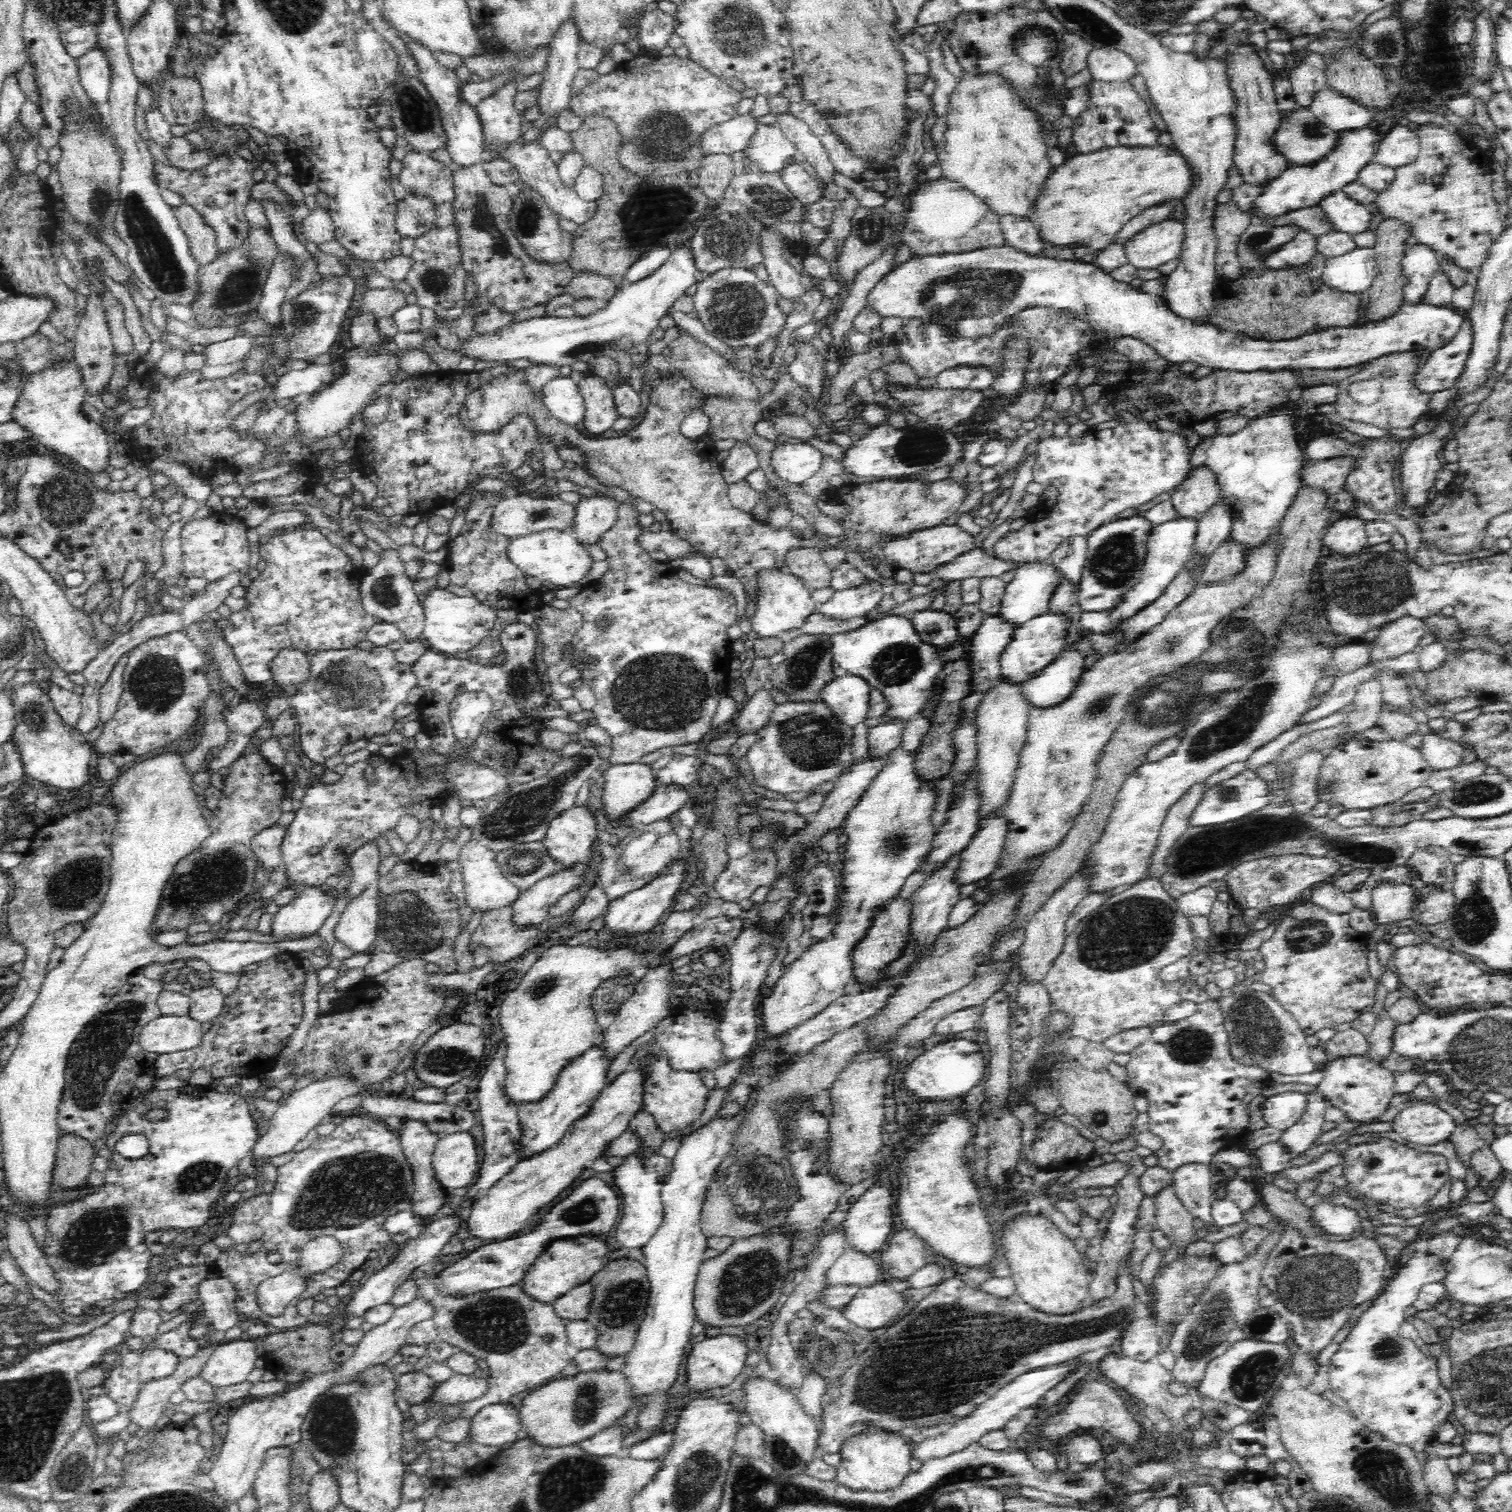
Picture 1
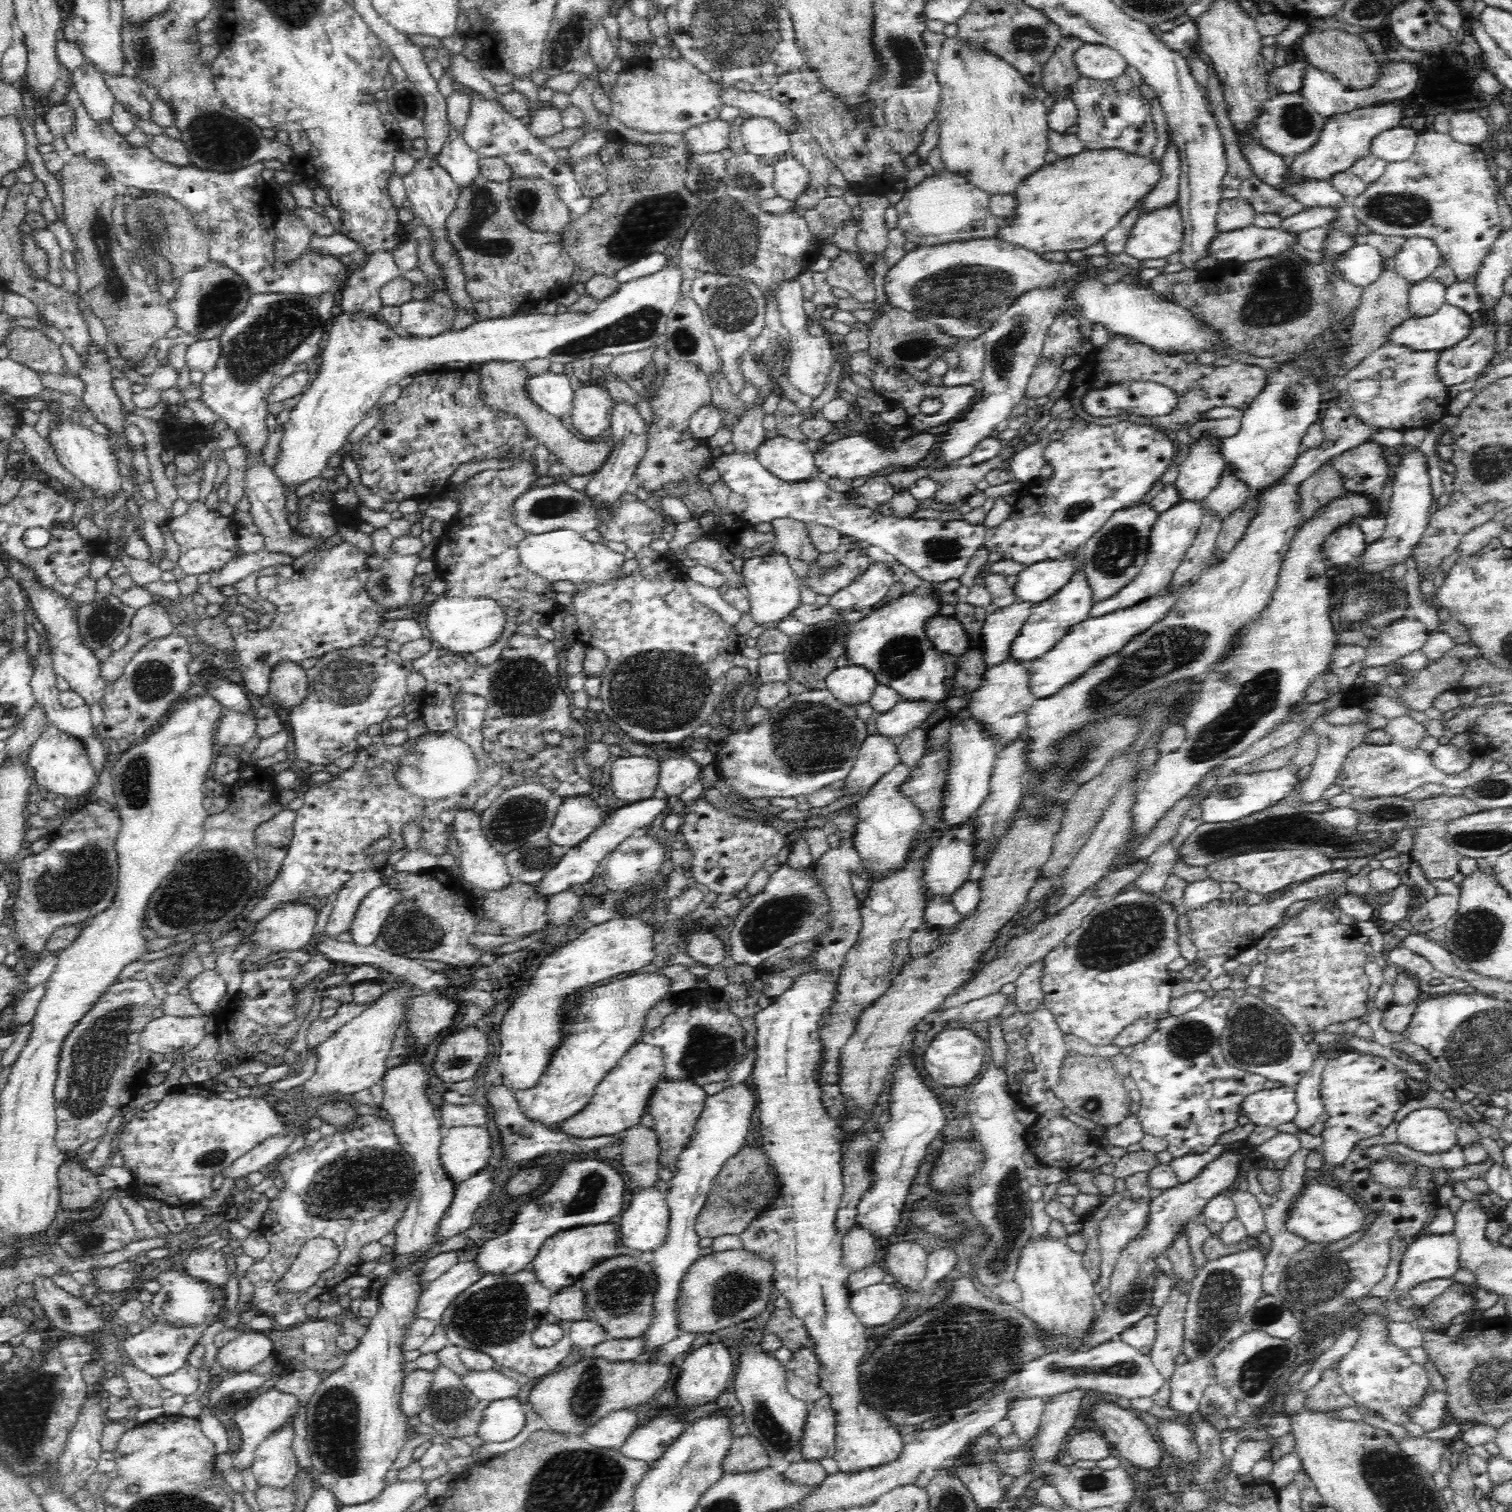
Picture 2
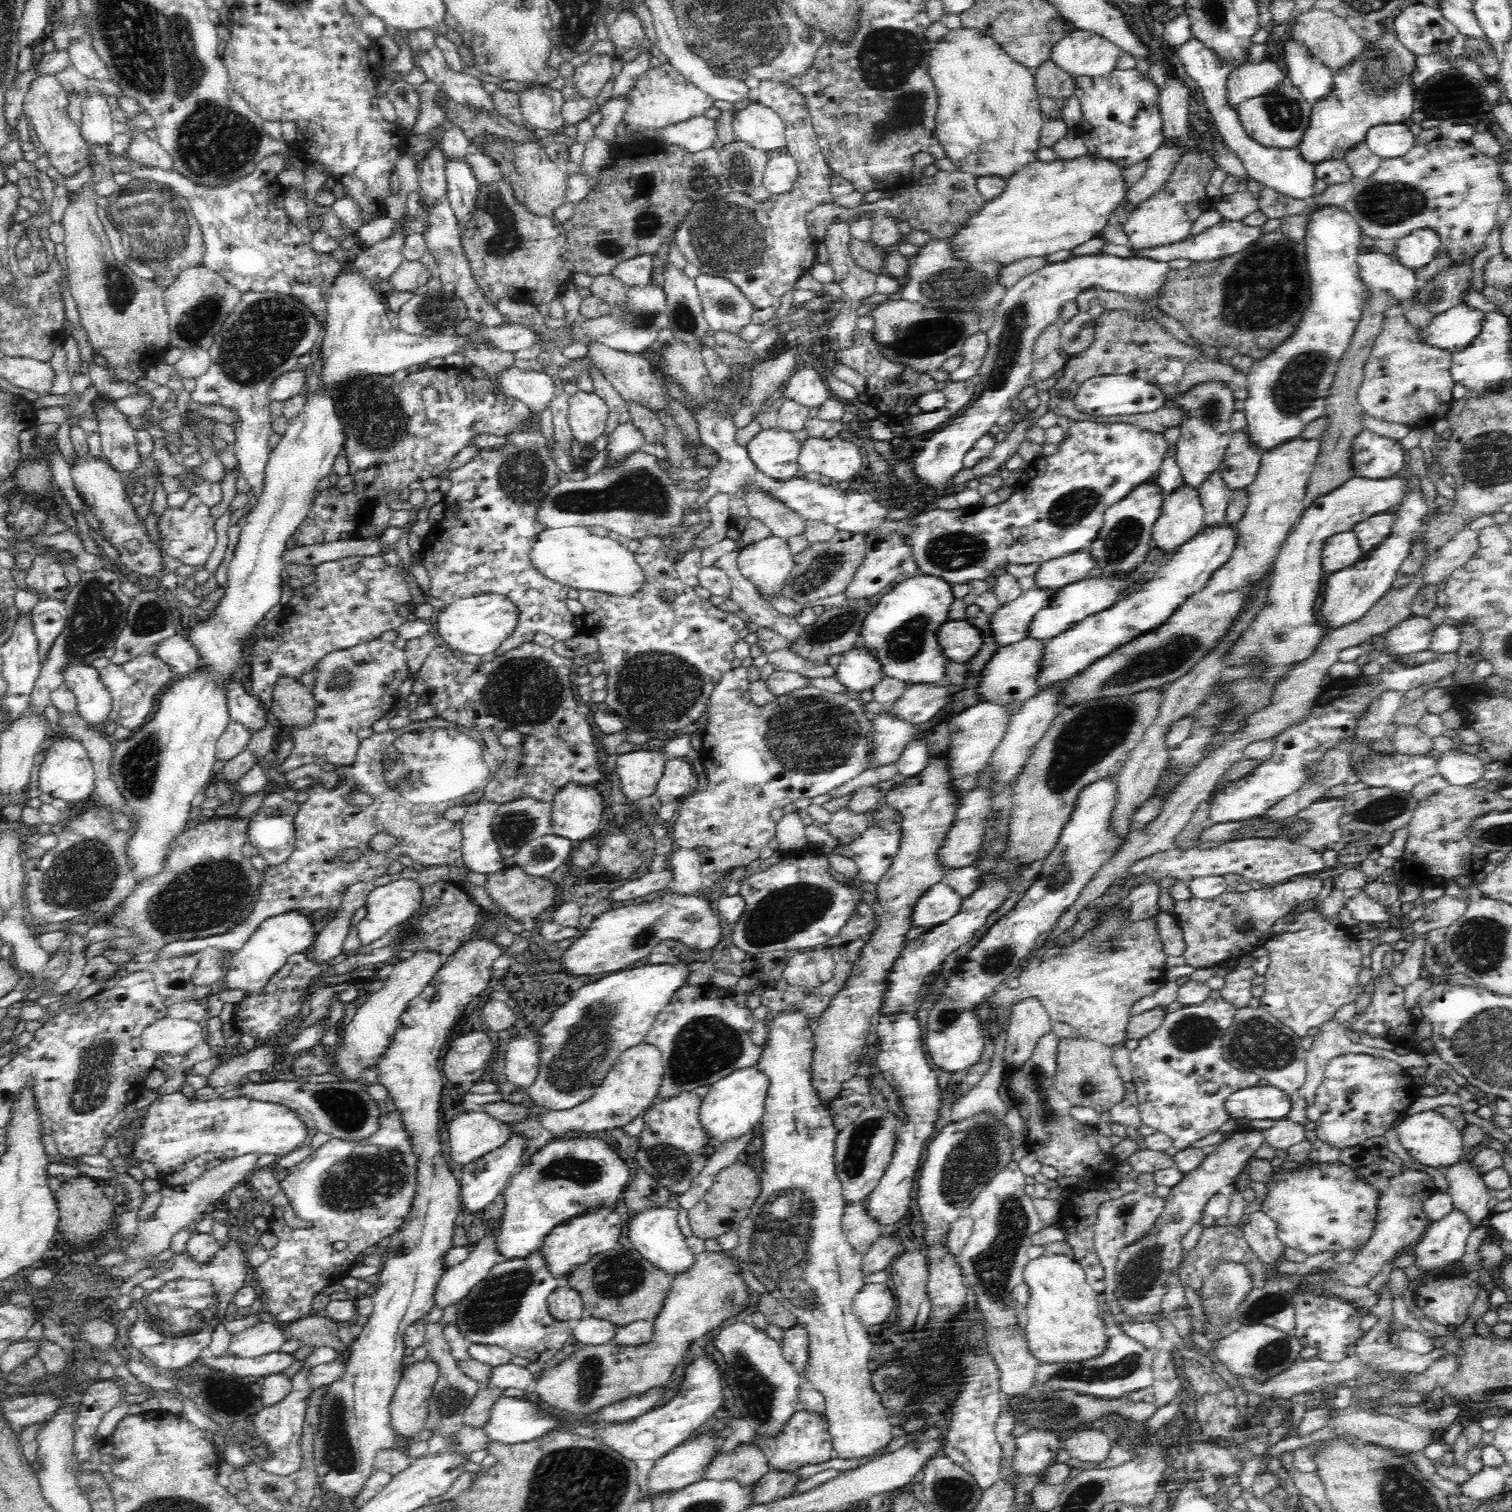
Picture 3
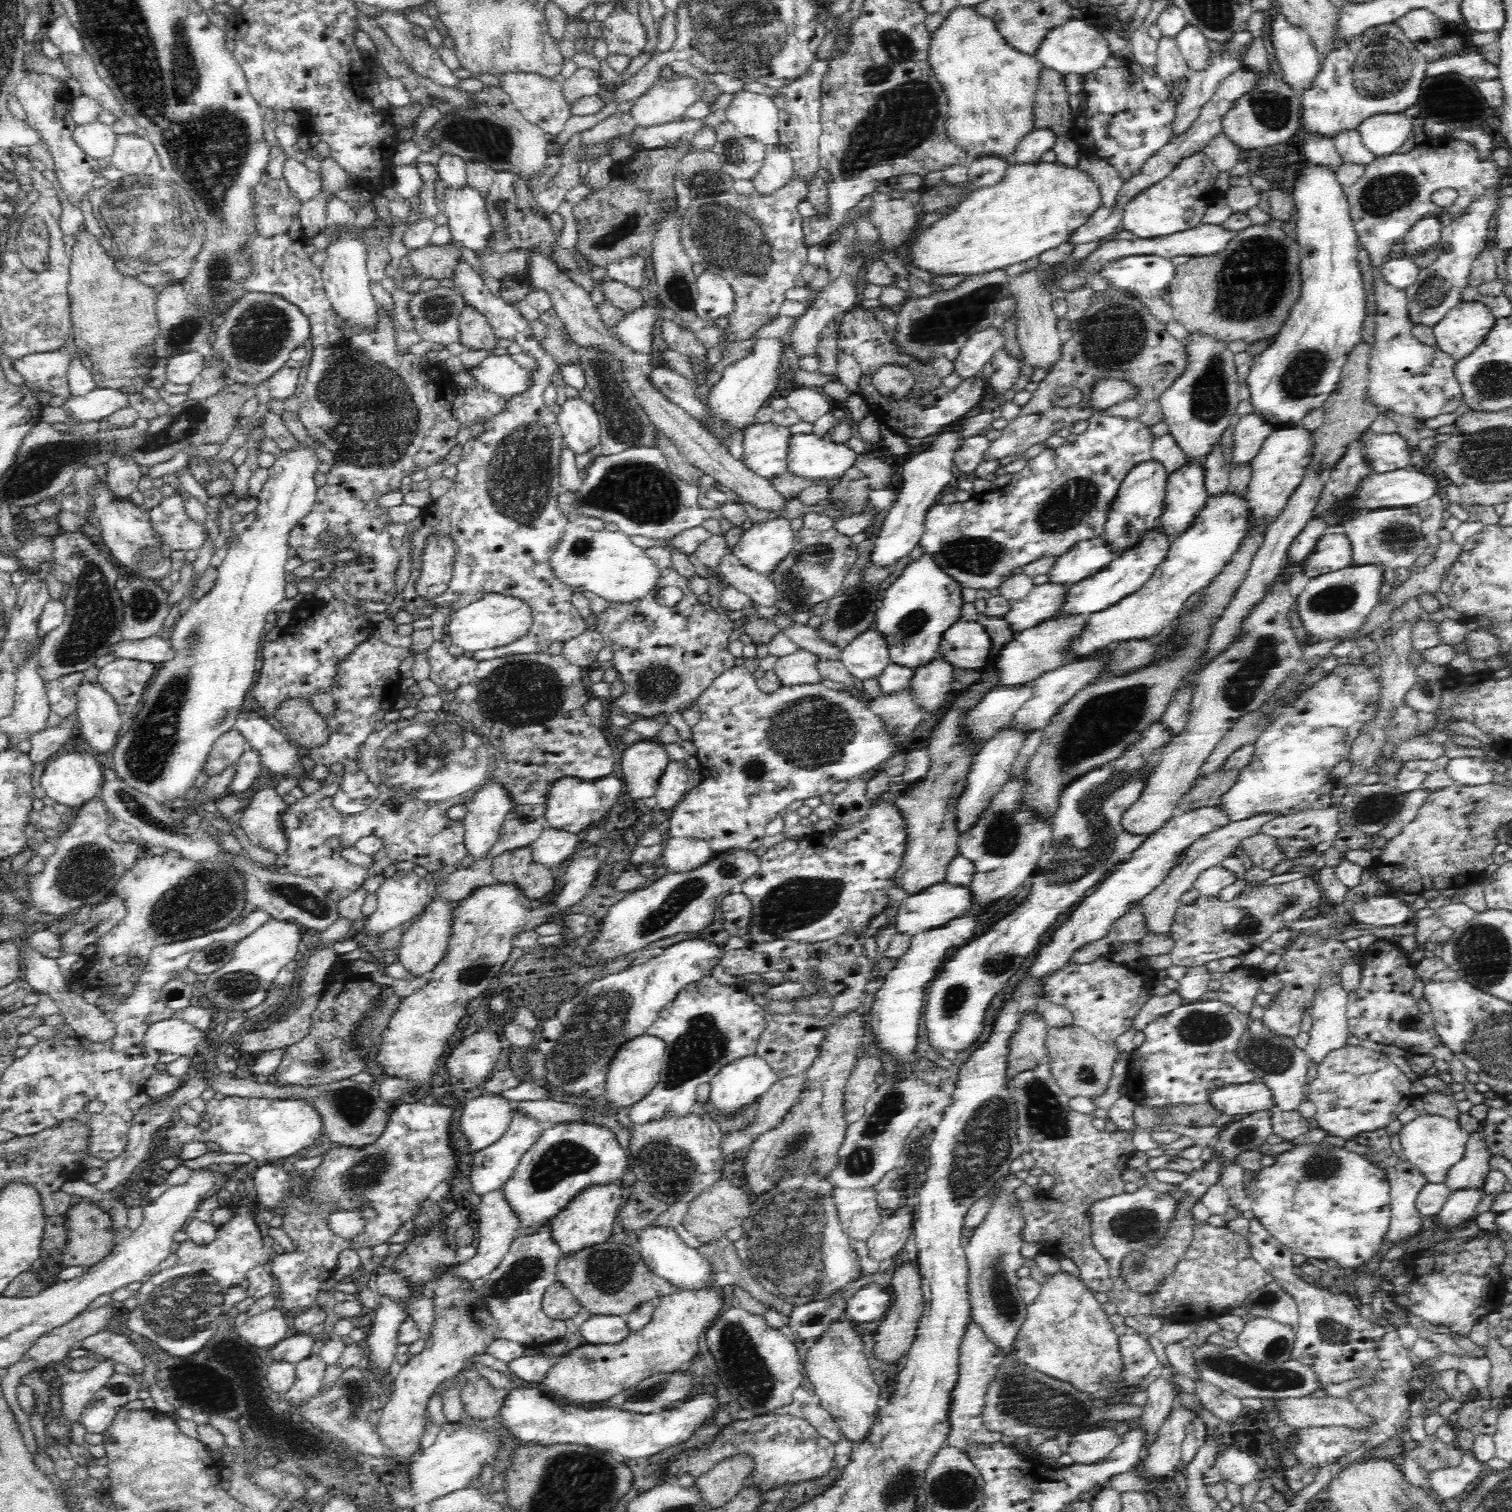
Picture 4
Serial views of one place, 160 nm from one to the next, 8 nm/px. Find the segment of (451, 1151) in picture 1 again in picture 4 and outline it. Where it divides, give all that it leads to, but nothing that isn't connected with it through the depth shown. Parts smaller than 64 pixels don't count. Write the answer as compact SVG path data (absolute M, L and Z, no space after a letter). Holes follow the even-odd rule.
M488 1094L463 1101L460 1132L468 1142L468 1152L474 1154L492 1146L510 1127L512 1108L509 1100L499 1094Z

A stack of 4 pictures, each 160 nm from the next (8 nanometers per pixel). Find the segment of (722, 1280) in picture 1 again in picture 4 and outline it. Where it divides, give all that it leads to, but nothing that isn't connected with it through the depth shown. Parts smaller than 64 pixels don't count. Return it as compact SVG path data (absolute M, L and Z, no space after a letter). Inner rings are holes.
M712 1268L710 1276L710 1286L699 1289L686 1289L686 1287L676 1287L672 1294L661 1297L656 1301L656 1306L652 1315L652 1320L643 1327L643 1330L629 1334L620 1342L612 1344L580 1344L575 1349L563 1354L559 1362L554 1362L548 1369L542 1381L542 1386L550 1392L552 1398L556 1400L566 1400L568 1404L574 1406L588 1406L592 1402L604 1402L614 1398L616 1394L624 1390L630 1390L642 1380L654 1376L654 1374L670 1374L677 1372L682 1364L690 1363L694 1356L698 1354L698 1336L702 1332L707 1332L724 1308L724 1292L722 1284L718 1282L720 1271L716 1274Z

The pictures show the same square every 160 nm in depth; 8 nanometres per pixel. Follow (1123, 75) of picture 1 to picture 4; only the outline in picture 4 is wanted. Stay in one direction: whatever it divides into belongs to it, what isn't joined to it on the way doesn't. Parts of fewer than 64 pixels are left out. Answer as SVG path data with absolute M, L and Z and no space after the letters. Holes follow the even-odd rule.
M1077 14L1072 20L1050 30L1044 42L1040 44L1035 58L1042 66L1054 69L1062 74L1090 74L1104 68L1106 60L1112 56L1110 44L1099 29L1086 23L1085 16Z

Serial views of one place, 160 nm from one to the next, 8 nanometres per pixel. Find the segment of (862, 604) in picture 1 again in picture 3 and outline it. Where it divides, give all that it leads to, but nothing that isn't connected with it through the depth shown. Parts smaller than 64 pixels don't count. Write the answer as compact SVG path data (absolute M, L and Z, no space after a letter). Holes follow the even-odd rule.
M897 538L880 540L862 562L848 588L844 600L869 601L869 598L884 592L901 574L901 564L910 559L909 548Z

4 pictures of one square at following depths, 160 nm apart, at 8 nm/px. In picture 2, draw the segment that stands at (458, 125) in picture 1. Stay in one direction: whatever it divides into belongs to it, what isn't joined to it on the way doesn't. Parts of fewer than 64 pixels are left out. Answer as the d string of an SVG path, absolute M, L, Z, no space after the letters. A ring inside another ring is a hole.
M450 125L446 142L435 160L442 166L458 185L468 184L480 171L481 157L466 143L465 133Z

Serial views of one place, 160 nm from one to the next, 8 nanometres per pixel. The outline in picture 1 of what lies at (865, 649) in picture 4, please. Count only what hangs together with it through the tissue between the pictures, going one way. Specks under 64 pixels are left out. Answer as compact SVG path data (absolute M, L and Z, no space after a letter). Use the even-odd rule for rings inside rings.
M846 673L824 686L820 700L839 724L853 729L867 720L870 689L863 678Z

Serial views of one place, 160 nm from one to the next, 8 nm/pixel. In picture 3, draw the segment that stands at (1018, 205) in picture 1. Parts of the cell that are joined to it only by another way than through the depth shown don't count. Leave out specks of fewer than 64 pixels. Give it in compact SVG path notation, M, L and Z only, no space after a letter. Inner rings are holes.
M963 28L958 30L949 30L948 34L938 42L935 46L931 46L928 72L935 84L936 91L939 97L939 108L936 114L936 137L944 149L946 154L945 158L956 165L958 171L968 172L978 178L990 178L990 176L999 176L1001 180L1008 180L1014 176L1014 172L1025 168L1028 164L1036 161L1036 156L1041 150L1040 135L1045 124L1045 115L1041 110L1039 104L1039 97L1036 89L1036 82L1034 81L1033 70L1026 68L1022 64L1018 64L1015 60L1012 60L1011 56L1008 56L1006 52L1002 50L999 44L994 42L994 39L987 36L979 30L973 28Z

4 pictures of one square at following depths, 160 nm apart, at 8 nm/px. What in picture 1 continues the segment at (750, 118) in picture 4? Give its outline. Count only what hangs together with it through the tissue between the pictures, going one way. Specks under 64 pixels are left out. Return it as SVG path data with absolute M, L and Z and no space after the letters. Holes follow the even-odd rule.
M762 124L743 153L765 174L781 174L798 159L794 144L785 138L777 124Z

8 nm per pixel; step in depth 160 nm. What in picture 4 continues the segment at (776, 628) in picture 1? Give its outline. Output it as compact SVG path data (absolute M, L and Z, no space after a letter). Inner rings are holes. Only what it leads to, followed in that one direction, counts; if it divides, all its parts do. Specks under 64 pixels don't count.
M786 518L748 524L733 553L742 566L773 580L776 570L793 548L795 532Z

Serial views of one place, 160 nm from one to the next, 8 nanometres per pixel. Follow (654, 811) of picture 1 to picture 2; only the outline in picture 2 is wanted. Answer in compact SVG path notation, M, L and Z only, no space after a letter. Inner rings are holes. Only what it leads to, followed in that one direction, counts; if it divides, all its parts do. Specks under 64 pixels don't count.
M650 797L643 801L634 802L629 805L617 807L608 814L608 818L603 820L603 824L598 827L582 844L576 846L576 849L568 849L562 859L552 866L552 868L540 879L535 885L535 893L540 898L556 896L562 892L570 890L570 888L578 886L578 884L586 884L592 876L594 870L602 860L613 852L621 842L630 837L638 828L648 826L658 814L666 812L668 806L673 805L670 798L654 798Z

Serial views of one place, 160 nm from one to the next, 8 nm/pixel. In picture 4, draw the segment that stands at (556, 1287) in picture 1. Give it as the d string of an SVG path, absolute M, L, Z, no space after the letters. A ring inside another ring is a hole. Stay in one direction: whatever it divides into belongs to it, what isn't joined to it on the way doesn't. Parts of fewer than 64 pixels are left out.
M609 1185L604 1187L591 1187L576 1196L566 1210L562 1210L549 1224L549 1233L552 1240L558 1245L565 1256L576 1254L584 1248L592 1248L596 1244L602 1244L612 1240L614 1222L619 1216L622 1206L622 1186Z

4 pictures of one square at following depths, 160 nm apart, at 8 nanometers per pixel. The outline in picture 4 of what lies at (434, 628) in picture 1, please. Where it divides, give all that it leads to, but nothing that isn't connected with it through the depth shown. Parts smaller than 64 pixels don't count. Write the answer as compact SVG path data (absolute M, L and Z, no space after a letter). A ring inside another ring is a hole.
M486 594L480 600L456 610L448 622L448 635L452 645L460 646L465 654L472 655L484 650L501 648L522 638L532 626L532 611L516 598L500 594Z

